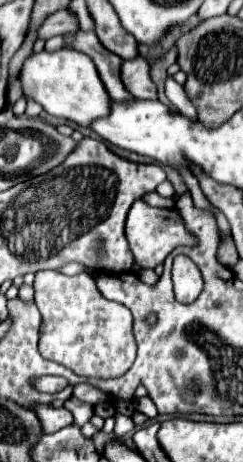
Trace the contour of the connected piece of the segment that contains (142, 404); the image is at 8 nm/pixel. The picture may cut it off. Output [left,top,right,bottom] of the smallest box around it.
[136,397,158,419]

